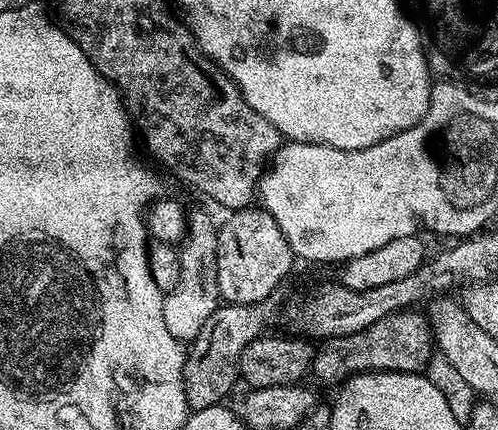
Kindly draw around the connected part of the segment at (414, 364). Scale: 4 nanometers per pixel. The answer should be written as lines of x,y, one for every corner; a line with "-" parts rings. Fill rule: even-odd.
416,310
397,311
394,315
383,317
383,321
375,321
375,325
367,325
367,329
359,329
359,333
351,333
347,337
333,337
324,340
316,348
313,357
311,379
314,384
322,383
325,387
336,388
350,379
352,375
361,375
365,371
416,371
424,372
435,355
434,333
429,320
424,314
416,315

